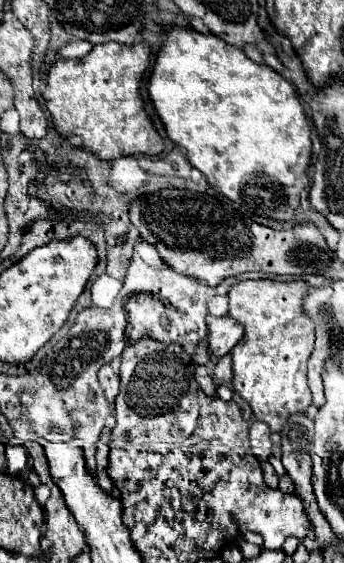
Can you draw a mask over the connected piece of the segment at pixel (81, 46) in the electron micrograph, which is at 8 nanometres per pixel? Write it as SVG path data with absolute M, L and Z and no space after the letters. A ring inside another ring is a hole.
M73 40L69 42L67 46L63 46L59 50L59 58L83 58L85 54L89 54L91 50L91 42L85 42L85 40Z

